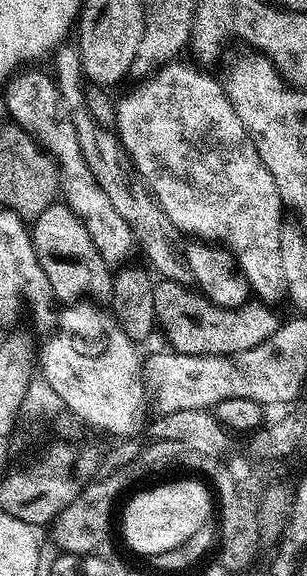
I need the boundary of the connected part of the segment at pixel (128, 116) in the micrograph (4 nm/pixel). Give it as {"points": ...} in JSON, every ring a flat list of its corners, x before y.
{"points":[[166,64,154,70,127,98,116,102,116,133,122,147,134,161,138,175,164,208,168,220,183,235,210,244,221,244,229,250,248,280,253,297,259,302,275,304,287,301,284,268,280,261,280,232,284,225,282,197,272,180,272,172,264,168,260,152,248,136,234,105,227,98,221,81,205,74,197,65]]}

